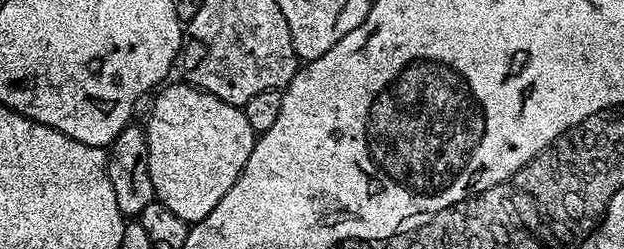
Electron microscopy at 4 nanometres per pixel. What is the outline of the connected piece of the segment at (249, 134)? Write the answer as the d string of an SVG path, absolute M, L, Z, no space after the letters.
M185 80L177 81L163 85L153 95L155 98L150 106L150 115L144 121L148 140L148 172L152 175L155 199L162 202L168 212L176 212L180 220L193 224L204 220L204 216L208 216L208 212L212 212L220 200L224 200L228 188L236 184L248 164L248 156L252 156L256 135L252 124L248 124L248 116L244 116L242 107L228 104L207 90L191 86Z

